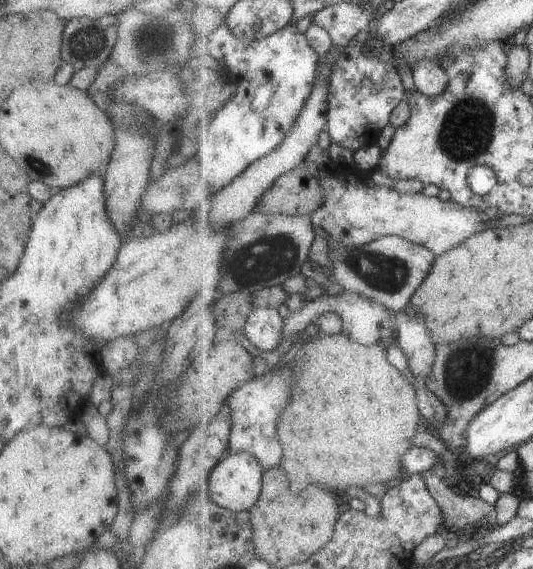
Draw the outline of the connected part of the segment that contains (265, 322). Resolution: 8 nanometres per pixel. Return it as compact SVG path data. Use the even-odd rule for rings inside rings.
M263 306L251 312L245 341L257 352L273 351L284 341L285 334L286 319L279 309Z

